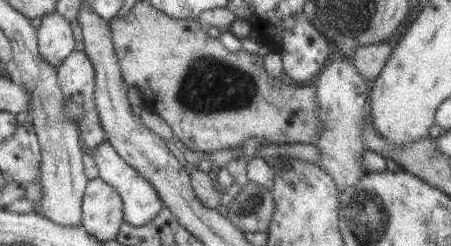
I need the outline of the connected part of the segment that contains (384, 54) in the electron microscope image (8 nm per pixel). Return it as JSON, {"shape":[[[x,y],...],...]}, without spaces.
{"shape":[[[389,42],[361,46],[361,48],[356,49],[352,62],[360,75],[367,82],[372,83],[376,81],[389,61],[392,49]]]}

